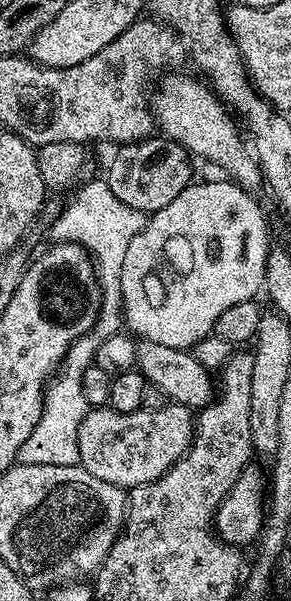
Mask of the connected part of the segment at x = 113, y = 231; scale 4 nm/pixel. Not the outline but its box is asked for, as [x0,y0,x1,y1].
[18,179,146,466]

